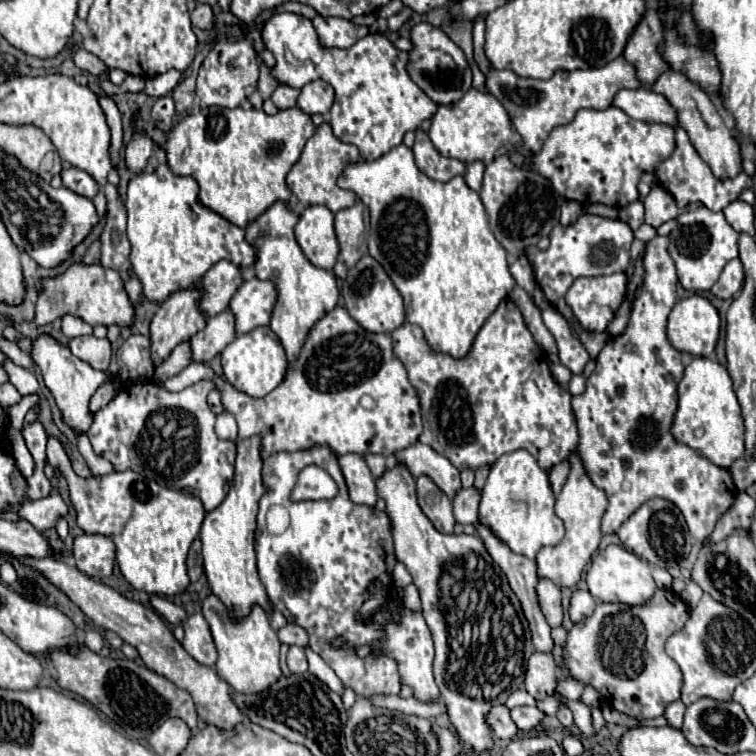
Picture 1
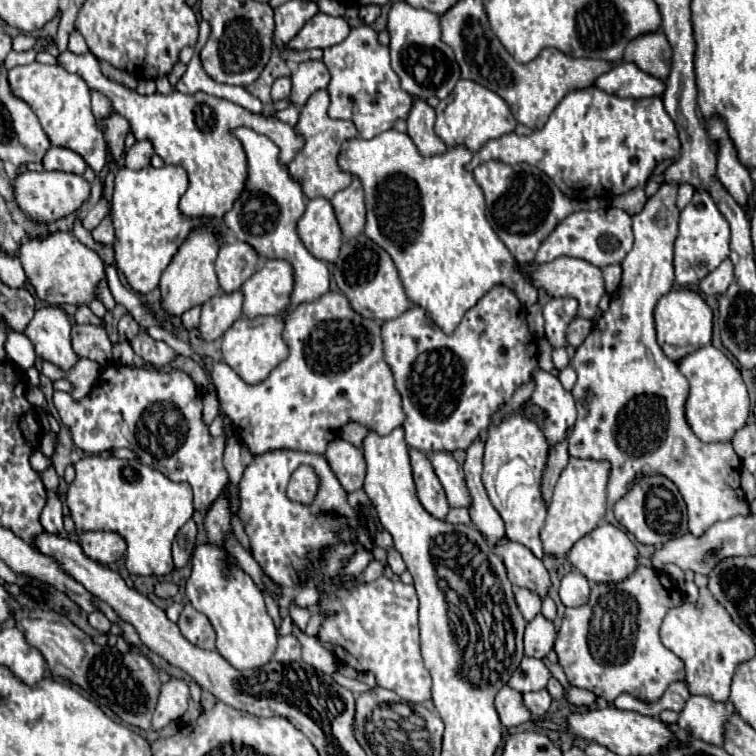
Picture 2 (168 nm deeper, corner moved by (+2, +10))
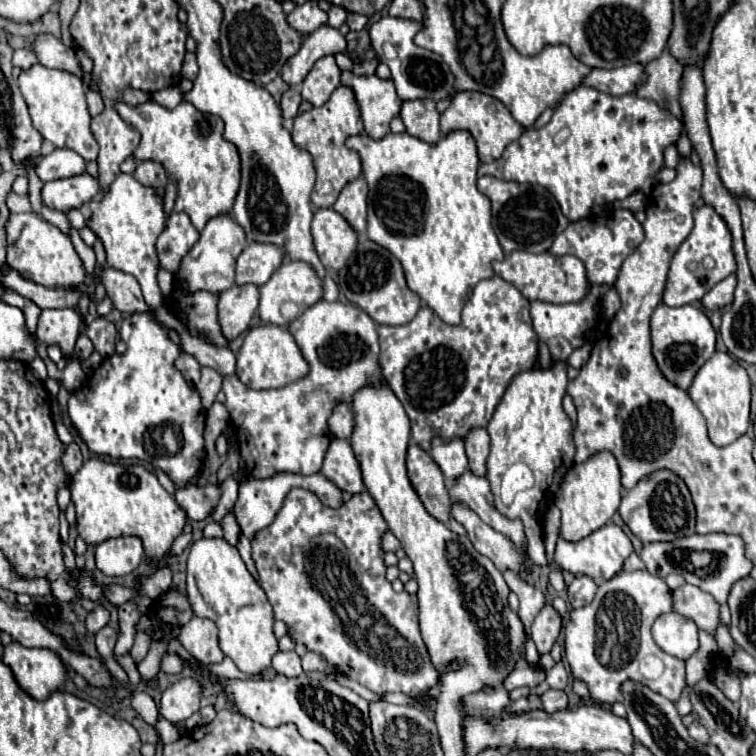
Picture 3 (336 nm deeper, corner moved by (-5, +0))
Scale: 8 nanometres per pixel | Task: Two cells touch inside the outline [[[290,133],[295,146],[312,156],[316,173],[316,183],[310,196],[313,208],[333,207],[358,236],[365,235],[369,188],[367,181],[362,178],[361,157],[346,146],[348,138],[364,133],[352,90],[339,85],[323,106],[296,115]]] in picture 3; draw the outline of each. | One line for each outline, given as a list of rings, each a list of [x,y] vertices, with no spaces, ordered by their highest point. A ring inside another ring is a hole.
[[[339,85],[323,106],[296,115],[290,133],[295,146],[312,156],[316,173],[316,183],[310,196],[313,208],[331,208],[343,188],[362,176],[361,157],[346,146],[348,138],[364,133],[352,90]]]
[[[359,176],[343,188],[335,205],[332,206],[360,237],[367,231],[368,193],[367,181]]]

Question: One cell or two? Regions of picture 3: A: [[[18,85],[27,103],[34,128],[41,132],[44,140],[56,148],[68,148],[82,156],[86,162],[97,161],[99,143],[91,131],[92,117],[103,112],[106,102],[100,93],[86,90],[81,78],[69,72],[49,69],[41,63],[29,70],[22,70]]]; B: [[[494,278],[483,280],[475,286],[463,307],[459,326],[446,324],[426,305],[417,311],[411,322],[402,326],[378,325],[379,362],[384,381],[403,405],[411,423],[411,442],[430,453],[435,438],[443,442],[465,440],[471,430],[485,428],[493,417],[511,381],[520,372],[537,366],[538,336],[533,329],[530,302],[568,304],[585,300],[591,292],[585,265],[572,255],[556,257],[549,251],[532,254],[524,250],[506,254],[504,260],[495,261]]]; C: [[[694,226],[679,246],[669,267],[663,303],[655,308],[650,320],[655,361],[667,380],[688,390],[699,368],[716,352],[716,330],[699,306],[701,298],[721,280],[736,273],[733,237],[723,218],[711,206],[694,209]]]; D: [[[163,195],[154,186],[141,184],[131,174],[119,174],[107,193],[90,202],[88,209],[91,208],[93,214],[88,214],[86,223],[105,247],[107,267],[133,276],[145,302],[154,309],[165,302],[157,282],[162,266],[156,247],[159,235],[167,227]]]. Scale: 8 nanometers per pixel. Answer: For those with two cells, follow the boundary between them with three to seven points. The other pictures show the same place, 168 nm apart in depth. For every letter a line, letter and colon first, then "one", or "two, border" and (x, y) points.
A: two, border (86, 90), (85, 100), (87, 109), (92, 116)
B: two, border (496, 275), (498, 274), (508, 281), (529, 302)
C: two, border (663, 303), (671, 306), (687, 303), (698, 304)
D: one

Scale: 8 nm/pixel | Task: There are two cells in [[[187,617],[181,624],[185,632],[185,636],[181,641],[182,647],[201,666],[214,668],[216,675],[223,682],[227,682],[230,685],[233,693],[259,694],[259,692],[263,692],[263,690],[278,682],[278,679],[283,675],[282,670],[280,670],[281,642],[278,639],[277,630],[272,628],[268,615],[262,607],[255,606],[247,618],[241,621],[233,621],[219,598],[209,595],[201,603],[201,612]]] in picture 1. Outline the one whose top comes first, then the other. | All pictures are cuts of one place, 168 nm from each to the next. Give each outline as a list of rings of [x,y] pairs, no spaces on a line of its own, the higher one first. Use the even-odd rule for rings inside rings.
[[[209,595],[201,603],[201,613],[210,625],[217,650],[216,675],[230,685],[233,693],[259,694],[278,682],[283,675],[280,670],[281,642],[262,607],[255,606],[247,618],[233,621],[219,598]]]
[[[201,612],[187,617],[181,624],[185,632],[185,636],[181,641],[182,647],[201,666],[214,668],[218,656],[210,625],[208,625]]]

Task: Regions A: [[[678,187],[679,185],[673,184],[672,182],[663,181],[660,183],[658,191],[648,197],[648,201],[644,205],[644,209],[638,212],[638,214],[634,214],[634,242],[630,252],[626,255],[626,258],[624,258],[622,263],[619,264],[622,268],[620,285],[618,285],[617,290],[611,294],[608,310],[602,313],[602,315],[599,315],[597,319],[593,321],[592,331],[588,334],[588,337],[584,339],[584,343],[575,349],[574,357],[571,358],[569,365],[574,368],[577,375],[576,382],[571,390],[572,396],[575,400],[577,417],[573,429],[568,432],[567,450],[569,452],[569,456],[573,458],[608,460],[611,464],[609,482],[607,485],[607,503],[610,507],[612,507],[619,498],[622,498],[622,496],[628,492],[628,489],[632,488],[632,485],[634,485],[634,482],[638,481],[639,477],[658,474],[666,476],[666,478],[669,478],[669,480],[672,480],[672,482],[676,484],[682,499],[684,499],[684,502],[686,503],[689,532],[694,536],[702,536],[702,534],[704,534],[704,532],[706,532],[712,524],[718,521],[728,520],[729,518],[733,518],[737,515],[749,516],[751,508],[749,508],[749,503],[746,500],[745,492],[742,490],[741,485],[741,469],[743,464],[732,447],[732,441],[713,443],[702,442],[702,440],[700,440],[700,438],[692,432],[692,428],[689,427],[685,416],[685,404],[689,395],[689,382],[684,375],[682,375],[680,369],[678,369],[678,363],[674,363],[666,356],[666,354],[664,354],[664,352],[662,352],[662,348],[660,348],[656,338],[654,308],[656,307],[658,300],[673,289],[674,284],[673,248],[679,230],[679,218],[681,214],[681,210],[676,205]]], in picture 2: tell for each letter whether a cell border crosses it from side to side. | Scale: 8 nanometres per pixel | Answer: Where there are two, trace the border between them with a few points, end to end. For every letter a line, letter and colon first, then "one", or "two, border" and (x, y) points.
A: one

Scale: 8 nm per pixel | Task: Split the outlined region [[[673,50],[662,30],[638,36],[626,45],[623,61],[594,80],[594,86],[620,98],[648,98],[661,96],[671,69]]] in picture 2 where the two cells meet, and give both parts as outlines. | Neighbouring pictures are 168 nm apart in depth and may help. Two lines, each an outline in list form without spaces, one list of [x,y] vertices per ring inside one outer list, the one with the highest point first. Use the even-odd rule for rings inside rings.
[[[662,30],[638,36],[626,45],[623,61],[634,62],[640,70],[666,83],[673,50]]]
[[[620,61],[608,72],[594,80],[594,86],[620,98],[648,98],[661,96],[665,83],[638,68],[634,62]]]

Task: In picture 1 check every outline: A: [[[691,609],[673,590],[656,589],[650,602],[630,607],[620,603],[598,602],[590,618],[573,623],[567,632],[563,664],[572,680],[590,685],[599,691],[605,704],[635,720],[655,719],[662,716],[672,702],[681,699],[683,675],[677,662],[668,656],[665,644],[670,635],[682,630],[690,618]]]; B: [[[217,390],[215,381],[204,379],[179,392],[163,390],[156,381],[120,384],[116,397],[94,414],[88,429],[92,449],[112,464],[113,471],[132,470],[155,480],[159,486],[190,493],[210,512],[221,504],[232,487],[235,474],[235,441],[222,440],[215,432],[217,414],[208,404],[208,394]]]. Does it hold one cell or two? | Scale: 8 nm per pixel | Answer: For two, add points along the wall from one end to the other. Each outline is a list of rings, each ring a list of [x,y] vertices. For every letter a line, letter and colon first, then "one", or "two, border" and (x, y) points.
A: one
B: one

